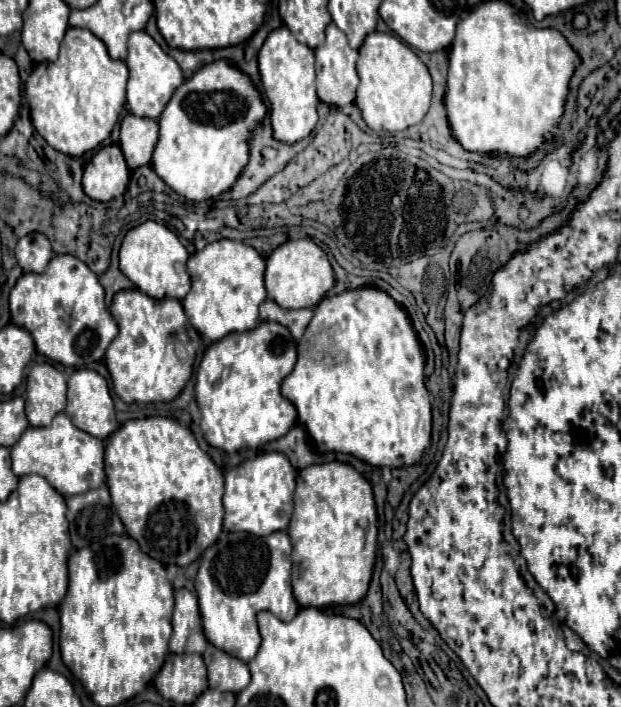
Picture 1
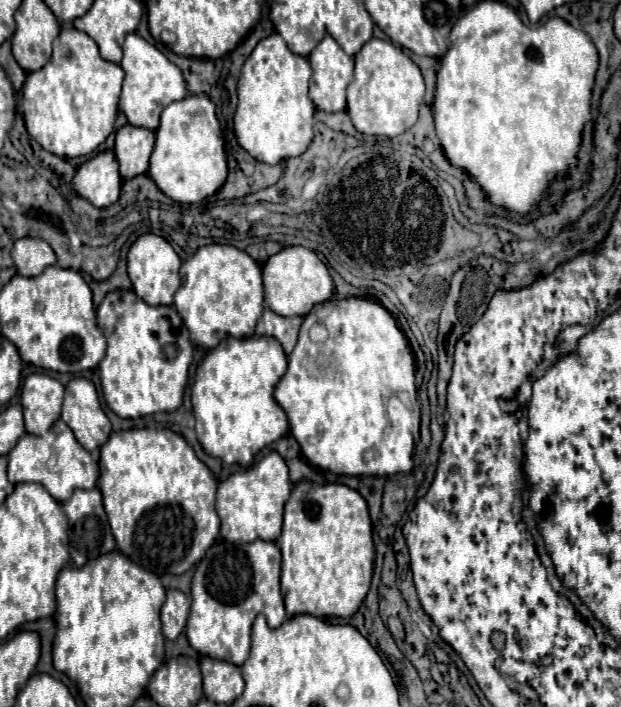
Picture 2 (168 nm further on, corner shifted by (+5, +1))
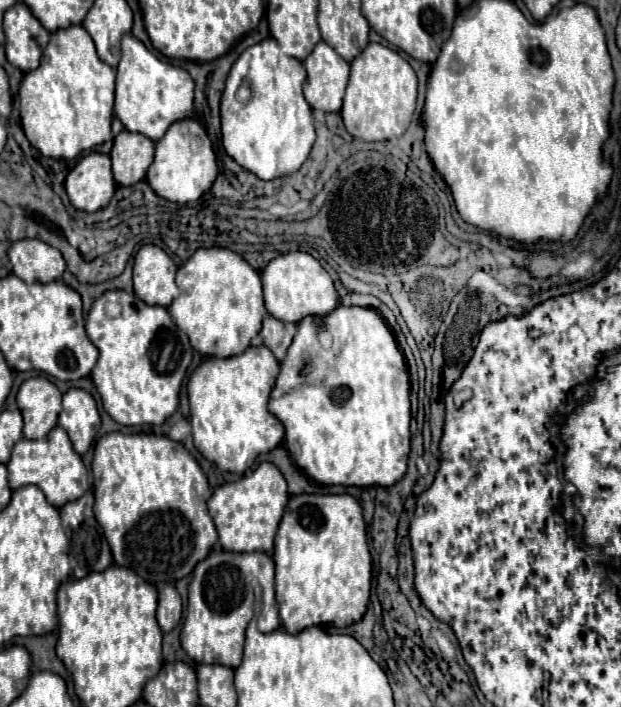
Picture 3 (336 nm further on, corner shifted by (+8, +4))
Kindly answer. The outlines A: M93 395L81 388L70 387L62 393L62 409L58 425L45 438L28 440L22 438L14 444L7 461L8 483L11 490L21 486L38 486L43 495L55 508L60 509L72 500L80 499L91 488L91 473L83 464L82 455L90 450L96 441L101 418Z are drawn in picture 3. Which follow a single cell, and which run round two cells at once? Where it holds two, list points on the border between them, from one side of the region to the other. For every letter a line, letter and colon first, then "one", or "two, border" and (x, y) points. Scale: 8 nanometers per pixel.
A: two, border (57, 425), (64, 430), (72, 447), (81, 455)

